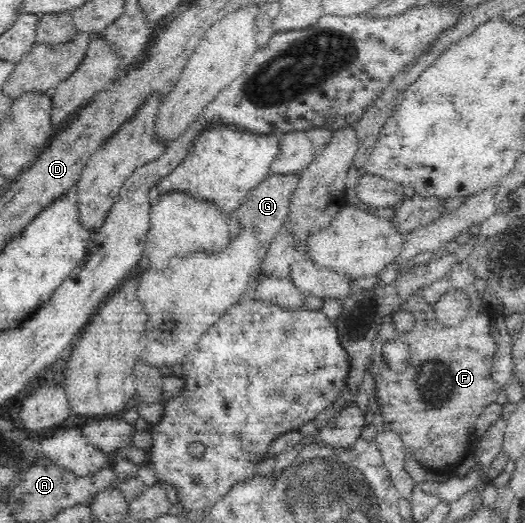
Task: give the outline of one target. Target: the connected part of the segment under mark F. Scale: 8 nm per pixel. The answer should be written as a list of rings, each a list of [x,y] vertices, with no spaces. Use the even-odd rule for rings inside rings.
[[[457,265],[443,279],[437,281],[435,285],[419,289],[403,301],[401,306],[407,311],[411,311],[415,316],[415,329],[409,333],[399,333],[395,329],[393,318],[390,315],[380,319],[377,338],[373,341],[374,355],[371,356],[370,373],[374,377],[376,384],[375,391],[380,403],[379,410],[382,413],[386,429],[392,429],[399,434],[402,439],[405,455],[415,458],[423,467],[432,471],[448,472],[456,467],[463,455],[469,449],[469,441],[473,434],[473,425],[481,411],[490,403],[497,401],[497,395],[502,388],[497,386],[492,378],[492,363],[497,354],[497,343],[492,335],[491,325],[495,319],[495,310],[483,303],[482,293],[475,288],[476,275],[467,269],[459,269]],[[448,291],[465,291],[469,293],[472,306],[469,315],[456,326],[449,327],[439,323],[435,317],[435,307],[439,298]],[[400,342],[409,348],[411,363],[407,371],[399,373],[389,368],[389,364],[383,358],[383,347],[385,343]]]

